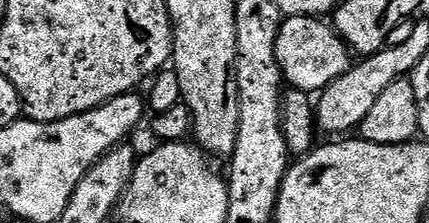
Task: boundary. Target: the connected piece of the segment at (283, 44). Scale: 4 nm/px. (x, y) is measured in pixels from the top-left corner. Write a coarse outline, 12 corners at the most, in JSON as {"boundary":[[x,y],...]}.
{"boundary":[[290,16],[275,53],[289,87],[318,94],[352,52],[323,19]]}

